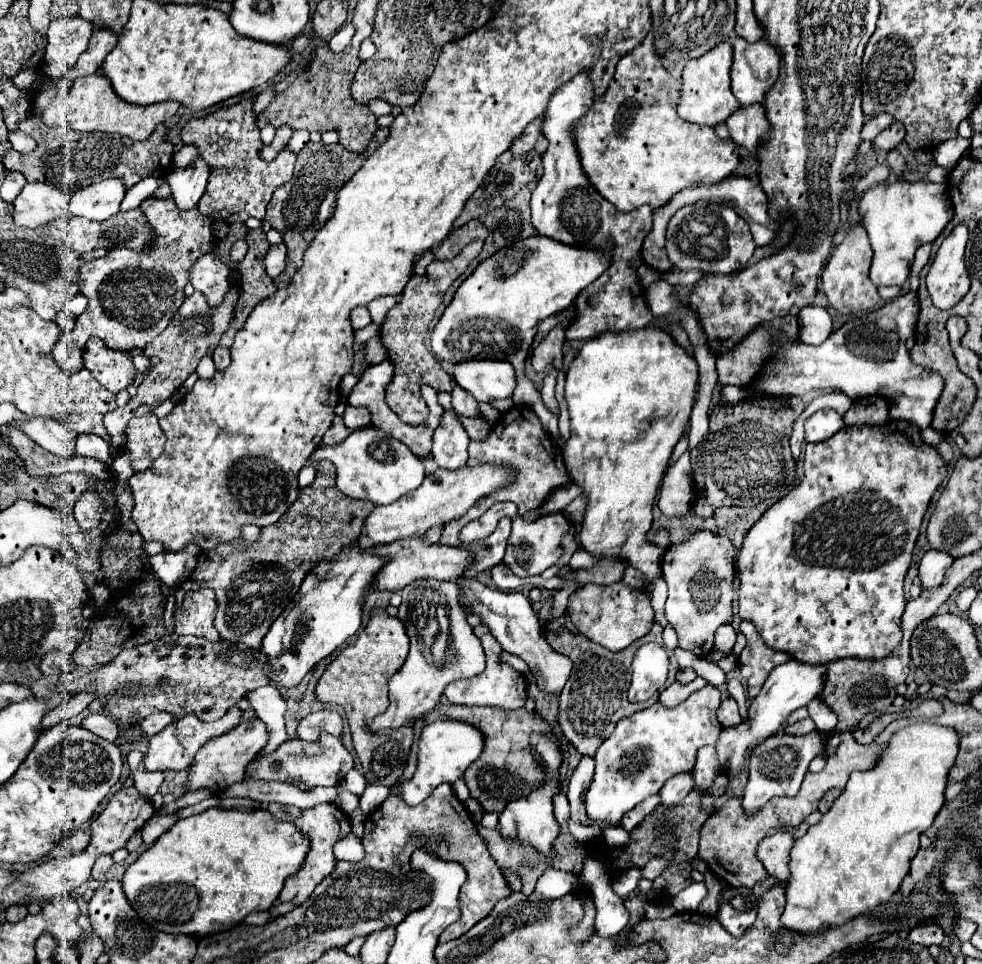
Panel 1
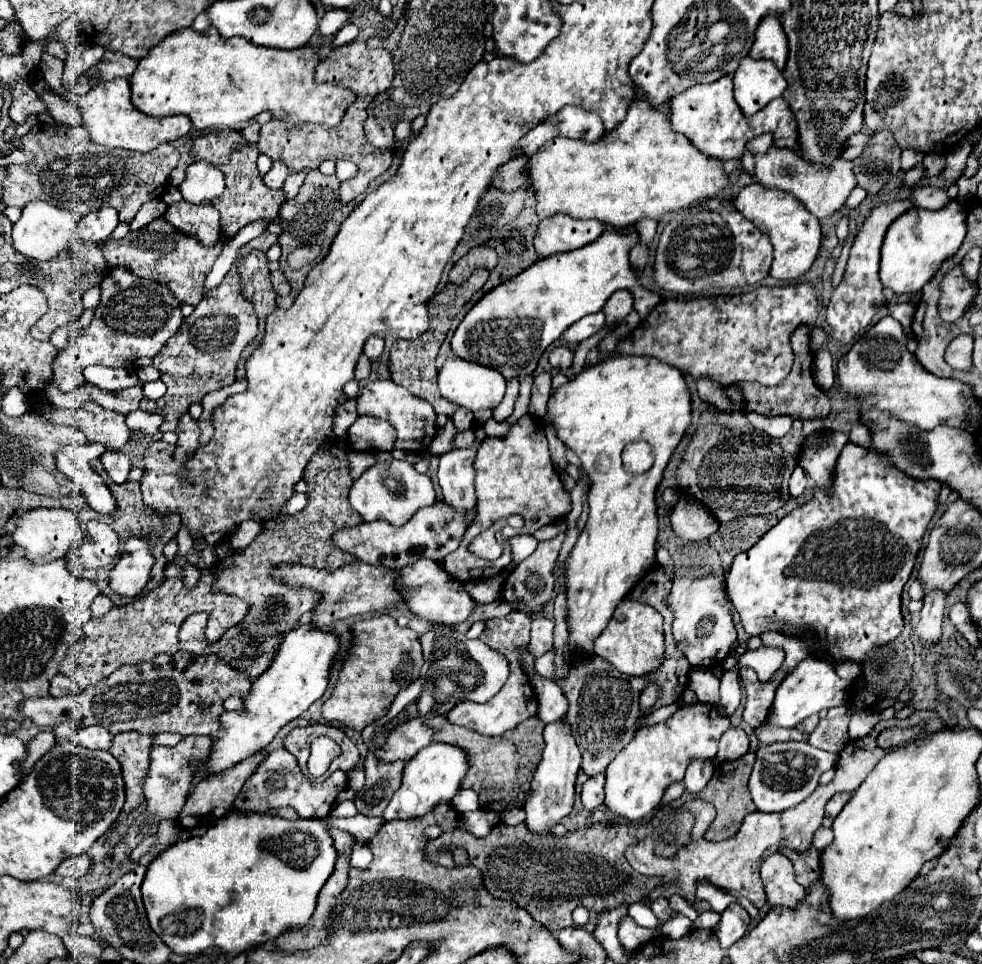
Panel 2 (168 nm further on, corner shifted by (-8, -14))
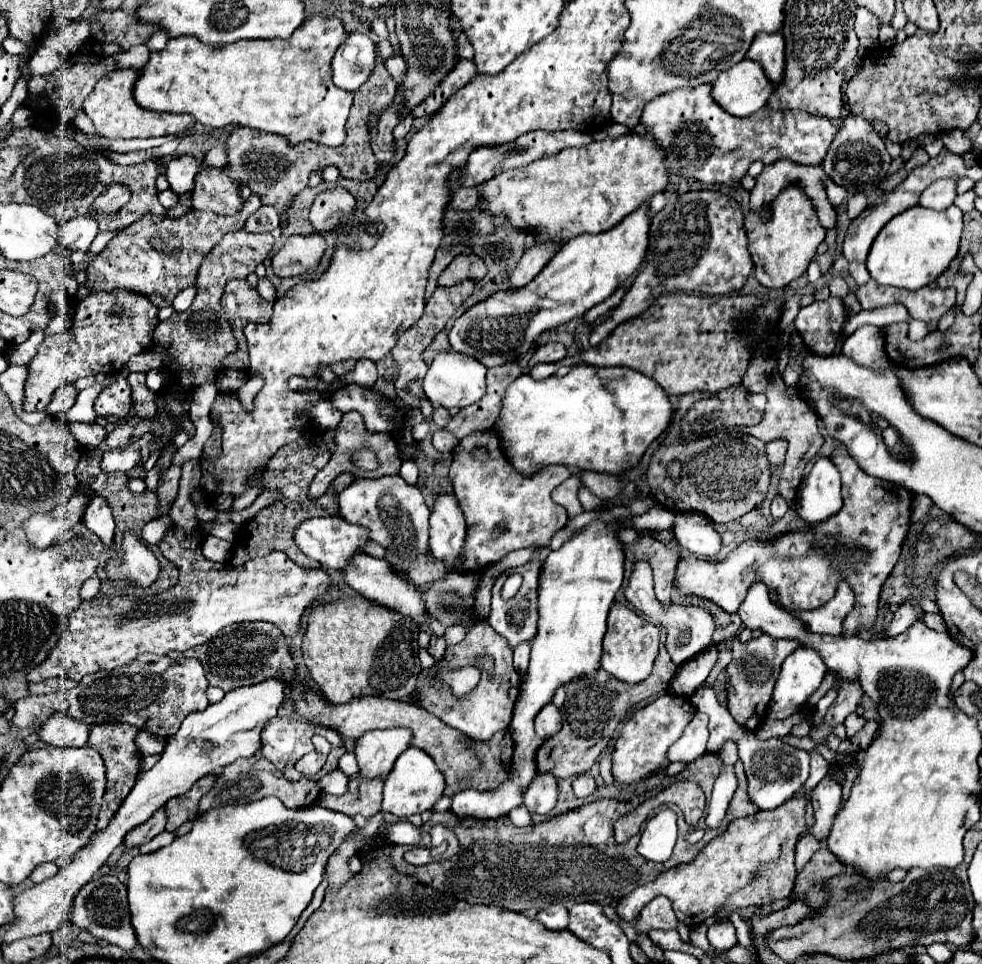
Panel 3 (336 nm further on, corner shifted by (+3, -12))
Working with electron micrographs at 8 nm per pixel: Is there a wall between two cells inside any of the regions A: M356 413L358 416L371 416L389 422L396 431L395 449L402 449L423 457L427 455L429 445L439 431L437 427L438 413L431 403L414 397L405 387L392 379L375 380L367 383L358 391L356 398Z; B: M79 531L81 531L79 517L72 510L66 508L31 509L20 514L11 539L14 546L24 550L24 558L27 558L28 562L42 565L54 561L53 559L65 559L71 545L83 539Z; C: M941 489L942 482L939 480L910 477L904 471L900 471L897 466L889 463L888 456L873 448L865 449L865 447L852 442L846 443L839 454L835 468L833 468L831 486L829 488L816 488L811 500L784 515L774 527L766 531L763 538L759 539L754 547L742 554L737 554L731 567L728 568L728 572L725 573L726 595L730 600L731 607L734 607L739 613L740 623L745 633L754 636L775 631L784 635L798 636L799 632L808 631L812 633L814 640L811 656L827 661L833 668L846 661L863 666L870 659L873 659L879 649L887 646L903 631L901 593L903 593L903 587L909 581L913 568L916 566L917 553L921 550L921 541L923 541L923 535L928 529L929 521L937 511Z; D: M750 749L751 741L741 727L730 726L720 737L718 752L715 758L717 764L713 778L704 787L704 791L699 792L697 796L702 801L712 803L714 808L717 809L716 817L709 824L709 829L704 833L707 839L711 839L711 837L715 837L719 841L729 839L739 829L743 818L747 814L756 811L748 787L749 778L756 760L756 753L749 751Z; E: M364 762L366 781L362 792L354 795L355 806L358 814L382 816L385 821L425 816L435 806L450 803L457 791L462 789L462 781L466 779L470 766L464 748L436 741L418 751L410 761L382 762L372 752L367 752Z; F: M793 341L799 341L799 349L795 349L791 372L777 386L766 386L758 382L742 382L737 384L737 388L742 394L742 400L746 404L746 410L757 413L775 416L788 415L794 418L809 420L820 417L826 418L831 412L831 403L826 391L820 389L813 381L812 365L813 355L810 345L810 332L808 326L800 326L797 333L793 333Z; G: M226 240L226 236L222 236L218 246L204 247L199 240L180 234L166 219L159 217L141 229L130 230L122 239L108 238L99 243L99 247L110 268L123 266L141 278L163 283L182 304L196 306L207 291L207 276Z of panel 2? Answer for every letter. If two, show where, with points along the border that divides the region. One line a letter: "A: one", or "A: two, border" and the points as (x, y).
A: one
B: one
C: one
D: two, border (749, 751), (738, 758), (717, 763)
E: two, border (407, 761), (402, 772), (401, 782), (392, 794), (382, 815)
F: one
G: one

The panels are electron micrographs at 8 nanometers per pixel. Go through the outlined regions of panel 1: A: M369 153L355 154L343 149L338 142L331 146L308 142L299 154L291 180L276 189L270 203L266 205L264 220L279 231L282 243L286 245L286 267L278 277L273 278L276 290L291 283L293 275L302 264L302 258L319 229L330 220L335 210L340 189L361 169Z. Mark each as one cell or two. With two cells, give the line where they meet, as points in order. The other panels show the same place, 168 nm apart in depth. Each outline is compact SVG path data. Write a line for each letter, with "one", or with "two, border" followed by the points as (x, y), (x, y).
A: one

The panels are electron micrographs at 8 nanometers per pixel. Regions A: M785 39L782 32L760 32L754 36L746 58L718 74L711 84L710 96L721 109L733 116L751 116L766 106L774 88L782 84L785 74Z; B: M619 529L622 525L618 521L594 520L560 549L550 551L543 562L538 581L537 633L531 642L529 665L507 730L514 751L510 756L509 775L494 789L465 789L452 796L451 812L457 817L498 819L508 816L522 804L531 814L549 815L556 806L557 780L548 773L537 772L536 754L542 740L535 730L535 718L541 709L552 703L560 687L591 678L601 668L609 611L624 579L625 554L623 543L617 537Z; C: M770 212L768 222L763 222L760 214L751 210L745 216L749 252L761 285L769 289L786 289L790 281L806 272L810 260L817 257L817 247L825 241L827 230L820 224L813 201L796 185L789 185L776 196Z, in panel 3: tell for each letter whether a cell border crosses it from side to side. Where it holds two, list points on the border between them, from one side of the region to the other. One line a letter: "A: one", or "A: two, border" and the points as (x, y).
A: two, border (746, 58), (755, 60), (761, 66), (767, 80), (774, 87)
B: two, border (537, 772), (524, 790), (522, 795), (523, 803)
C: one

